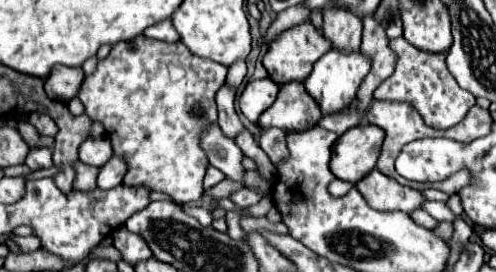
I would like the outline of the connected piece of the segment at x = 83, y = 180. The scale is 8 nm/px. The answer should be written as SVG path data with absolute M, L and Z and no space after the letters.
M76 161L74 163L74 189L78 191L90 191L96 187L96 175L98 175L98 169L96 167L90 167L86 163L80 163Z

